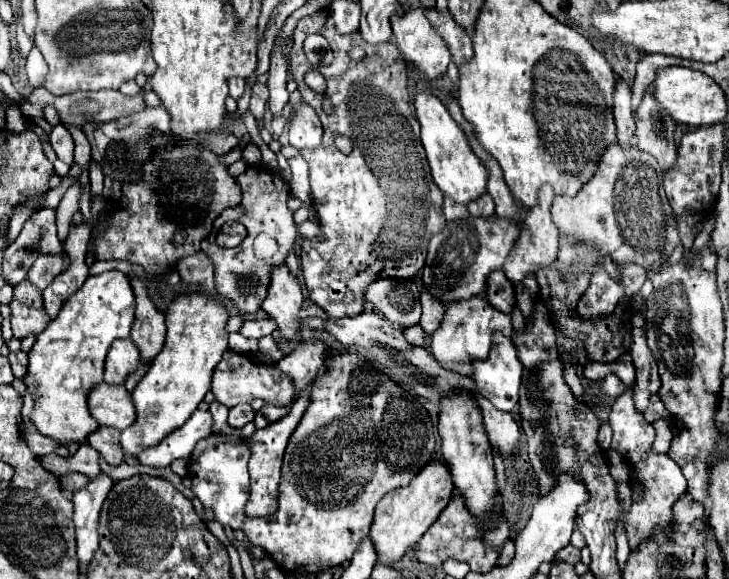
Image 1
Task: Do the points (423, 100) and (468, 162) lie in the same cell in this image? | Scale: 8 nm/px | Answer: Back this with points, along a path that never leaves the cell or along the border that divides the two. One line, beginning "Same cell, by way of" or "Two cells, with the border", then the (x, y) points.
Same cell, by way of (426, 107), (464, 155)

